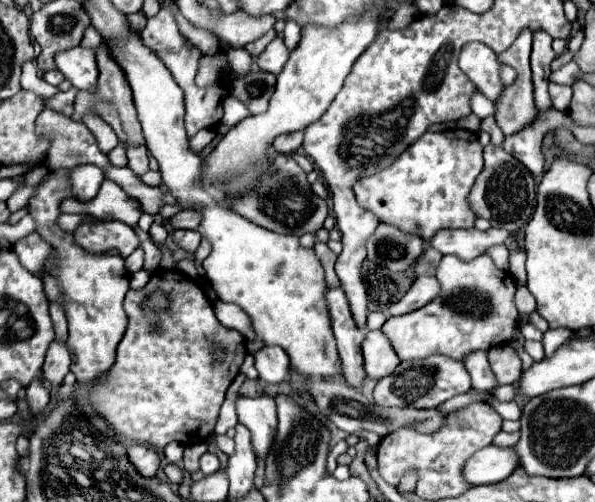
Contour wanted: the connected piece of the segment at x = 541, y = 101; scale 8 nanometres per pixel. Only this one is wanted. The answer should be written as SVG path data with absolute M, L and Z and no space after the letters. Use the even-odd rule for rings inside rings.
M545 30L533 32L533 52L531 52L531 70L533 70L533 92L535 92L535 106L539 110L549 110L551 98L547 92L549 74L551 74L551 62L555 58L555 52L551 48L553 38Z

